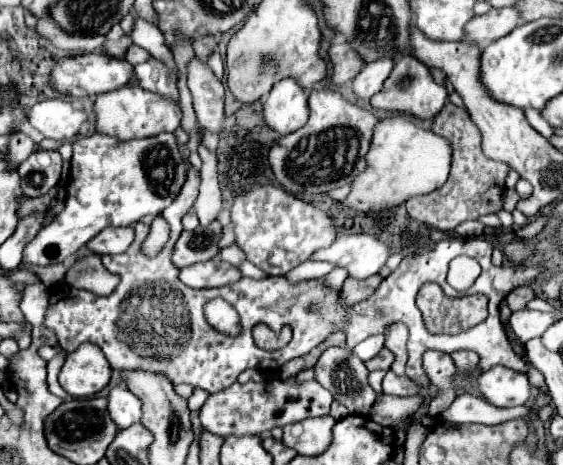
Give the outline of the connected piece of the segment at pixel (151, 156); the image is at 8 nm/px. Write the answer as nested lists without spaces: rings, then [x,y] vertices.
[[[96,132],[92,136],[82,136],[74,140],[72,148],[74,156],[70,164],[70,178],[66,184],[66,206],[52,220],[52,224],[42,228],[36,238],[26,246],[22,260],[26,264],[46,266],[62,263],[69,269],[76,261],[76,252],[106,226],[132,226],[148,214],[162,214],[162,210],[166,210],[168,206],[168,200],[174,200],[178,190],[182,190],[182,180],[186,180],[186,158],[182,158],[182,152],[178,150],[178,140],[170,132],[132,142],[122,142],[114,136]]]

